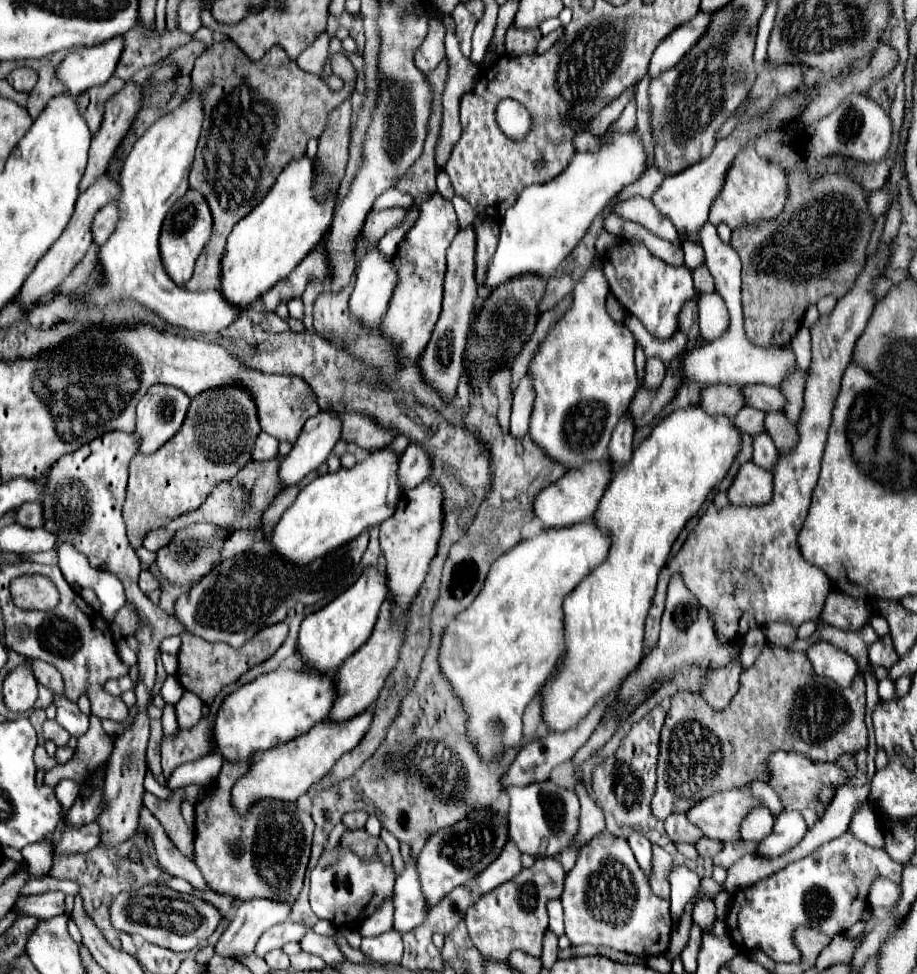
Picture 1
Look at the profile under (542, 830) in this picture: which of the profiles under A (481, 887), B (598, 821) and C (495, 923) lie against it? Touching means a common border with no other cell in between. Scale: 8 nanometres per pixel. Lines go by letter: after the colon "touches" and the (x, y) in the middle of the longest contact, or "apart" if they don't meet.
A: touches (516, 845)
B: touches (579, 815)
C: touches (546, 857)

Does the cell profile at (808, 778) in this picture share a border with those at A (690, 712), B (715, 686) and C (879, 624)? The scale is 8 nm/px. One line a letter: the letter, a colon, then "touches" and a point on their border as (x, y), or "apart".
A: touches (803, 754)
B: apart
C: apart

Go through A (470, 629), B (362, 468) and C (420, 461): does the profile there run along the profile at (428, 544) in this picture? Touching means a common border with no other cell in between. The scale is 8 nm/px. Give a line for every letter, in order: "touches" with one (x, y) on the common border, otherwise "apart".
A: apart
B: touches (395, 509)
C: touches (417, 485)

